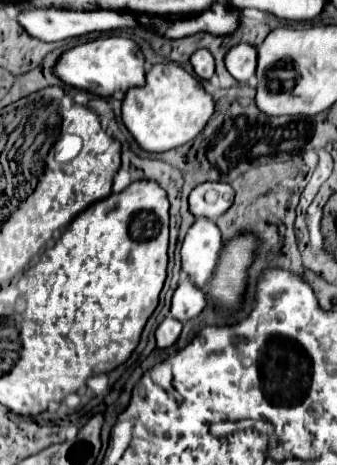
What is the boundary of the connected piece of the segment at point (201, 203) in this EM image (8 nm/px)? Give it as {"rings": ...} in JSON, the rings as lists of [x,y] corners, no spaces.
{"rings":[[[207,181],[197,185],[189,195],[189,211],[195,217],[207,217],[215,221],[215,217],[223,215],[233,203],[233,187],[221,181]]]}

